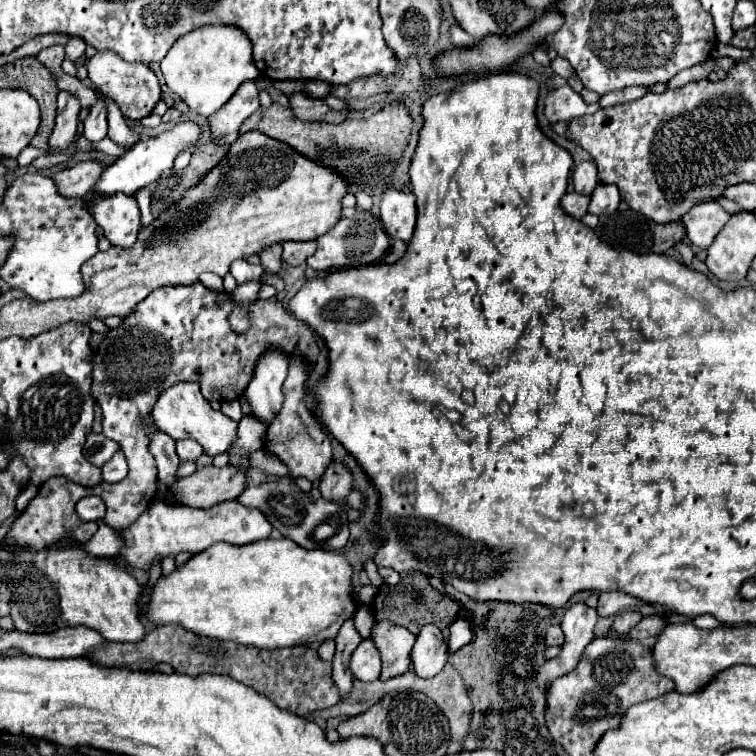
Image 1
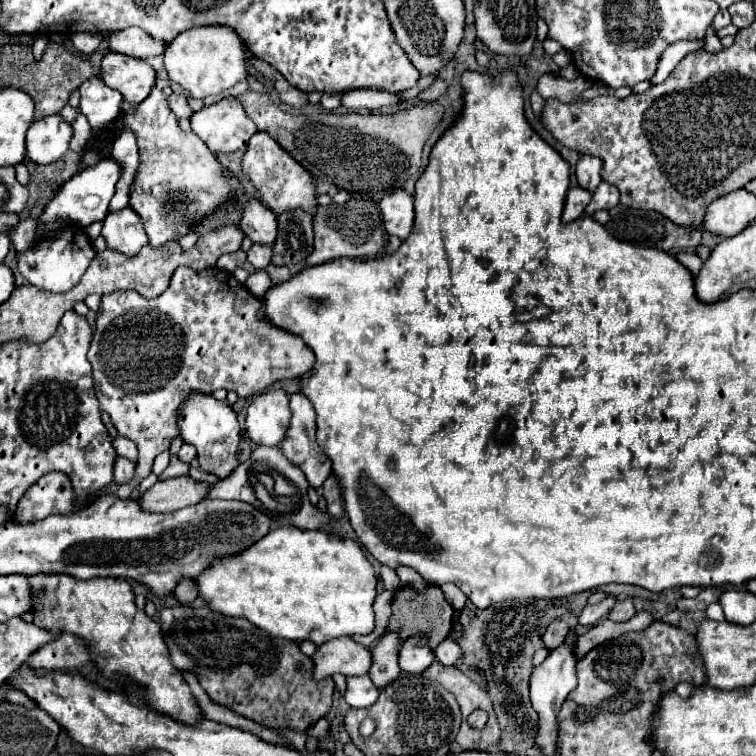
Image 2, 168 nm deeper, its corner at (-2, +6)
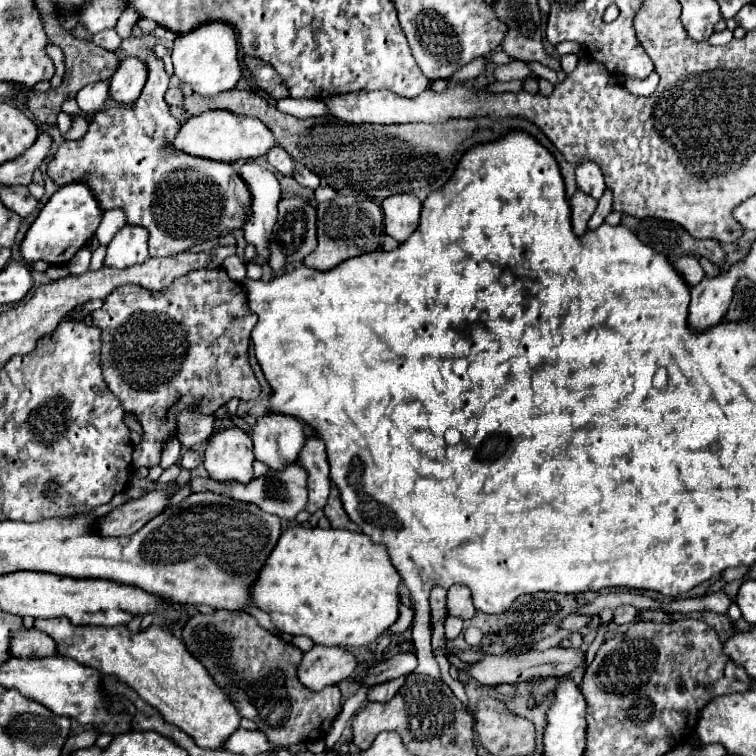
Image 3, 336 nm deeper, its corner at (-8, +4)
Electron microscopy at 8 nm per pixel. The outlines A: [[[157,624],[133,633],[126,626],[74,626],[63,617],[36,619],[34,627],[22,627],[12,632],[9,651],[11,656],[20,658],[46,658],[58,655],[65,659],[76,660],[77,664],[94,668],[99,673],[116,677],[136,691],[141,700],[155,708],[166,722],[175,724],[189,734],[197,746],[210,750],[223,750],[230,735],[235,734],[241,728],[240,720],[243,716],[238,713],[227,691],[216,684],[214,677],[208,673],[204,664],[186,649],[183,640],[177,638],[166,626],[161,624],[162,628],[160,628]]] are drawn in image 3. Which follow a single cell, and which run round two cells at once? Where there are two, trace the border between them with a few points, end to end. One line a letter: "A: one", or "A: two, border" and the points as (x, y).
A: two, border (32, 627), (43, 631), (51, 639), (55, 644), (55, 652), (57, 654)

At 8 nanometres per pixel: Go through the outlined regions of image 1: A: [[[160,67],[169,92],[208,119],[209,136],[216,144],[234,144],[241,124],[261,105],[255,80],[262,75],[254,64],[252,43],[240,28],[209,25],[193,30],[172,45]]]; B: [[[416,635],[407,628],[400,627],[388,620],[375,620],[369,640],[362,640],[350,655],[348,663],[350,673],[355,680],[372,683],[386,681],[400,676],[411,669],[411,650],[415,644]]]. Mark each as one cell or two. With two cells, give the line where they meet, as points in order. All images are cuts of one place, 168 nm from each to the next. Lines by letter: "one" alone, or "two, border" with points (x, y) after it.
A: two, border (254, 81), (252, 79), (244, 81), (230, 98), (207, 118)
B: two, border (370, 638), (379, 654), (379, 678)

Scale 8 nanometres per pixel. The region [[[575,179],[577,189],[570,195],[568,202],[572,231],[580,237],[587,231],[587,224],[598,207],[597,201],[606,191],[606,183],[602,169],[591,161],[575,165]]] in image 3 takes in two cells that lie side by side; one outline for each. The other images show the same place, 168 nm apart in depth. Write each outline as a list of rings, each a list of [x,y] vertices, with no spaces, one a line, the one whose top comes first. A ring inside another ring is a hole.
[[[583,161],[575,165],[575,179],[577,189],[589,194],[594,200],[598,201],[602,193],[606,191],[602,169],[591,161]]]
[[[576,189],[572,195],[570,195],[569,206],[571,210],[571,226],[574,235],[582,236],[587,231],[587,224],[594,215],[596,207],[598,207],[597,200],[594,200],[589,194],[581,192],[580,189]]]

